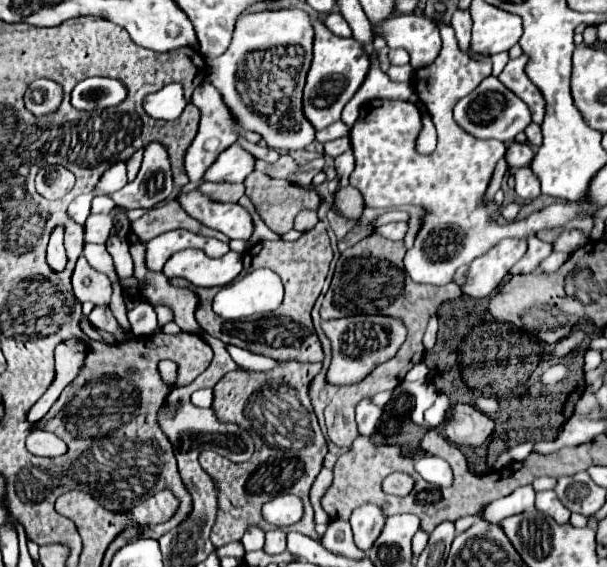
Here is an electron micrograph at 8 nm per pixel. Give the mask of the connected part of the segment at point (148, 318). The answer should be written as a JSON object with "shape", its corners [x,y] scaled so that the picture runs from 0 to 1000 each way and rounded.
{"shape":[[[224,538],[214,552],[211,552],[211,566],[217,573],[217,587],[224,594],[241,594],[250,591],[260,580],[260,563],[257,563],[257,549],[247,538]]]}

